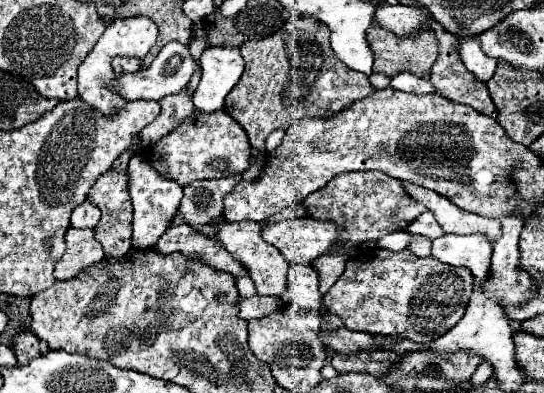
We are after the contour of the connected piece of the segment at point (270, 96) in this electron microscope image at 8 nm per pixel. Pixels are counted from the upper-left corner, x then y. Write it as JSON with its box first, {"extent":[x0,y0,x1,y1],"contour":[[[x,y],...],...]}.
{"extent":[225,18,375,152],"contour":[[[291,18],[283,26],[283,30],[275,32],[273,36],[267,36],[263,40],[251,40],[241,46],[241,54],[245,60],[245,72],[241,80],[235,84],[235,88],[225,98],[225,112],[233,120],[237,120],[243,130],[249,136],[251,146],[257,152],[265,150],[265,138],[277,130],[291,126],[291,122],[305,118],[305,116],[333,116],[339,110],[351,106],[355,100],[365,98],[365,94],[375,92],[375,88],[369,84],[369,78],[365,74],[359,74],[355,70],[347,70],[343,62],[335,56],[335,52],[329,46],[329,34],[325,26],[319,26],[319,22],[311,22],[309,18]]]}

